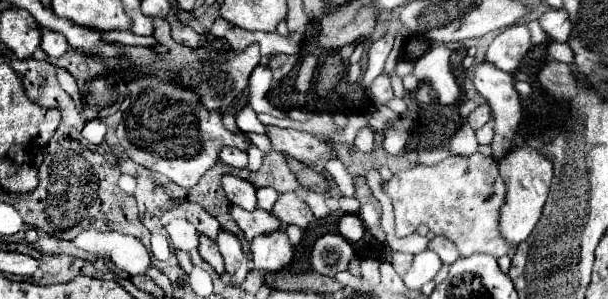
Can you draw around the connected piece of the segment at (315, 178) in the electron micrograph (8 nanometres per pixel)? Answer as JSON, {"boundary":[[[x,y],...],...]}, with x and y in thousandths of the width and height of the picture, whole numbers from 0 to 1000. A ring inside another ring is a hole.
{"boundary":[[[472,528],[472,542],[475,542],[479,575],[488,589],[492,615],[498,629],[518,635],[518,642],[538,642],[538,602],[535,602],[535,589],[528,575],[515,569],[512,555],[505,555],[505,548],[498,548],[498,542],[485,535],[485,528]]]}

